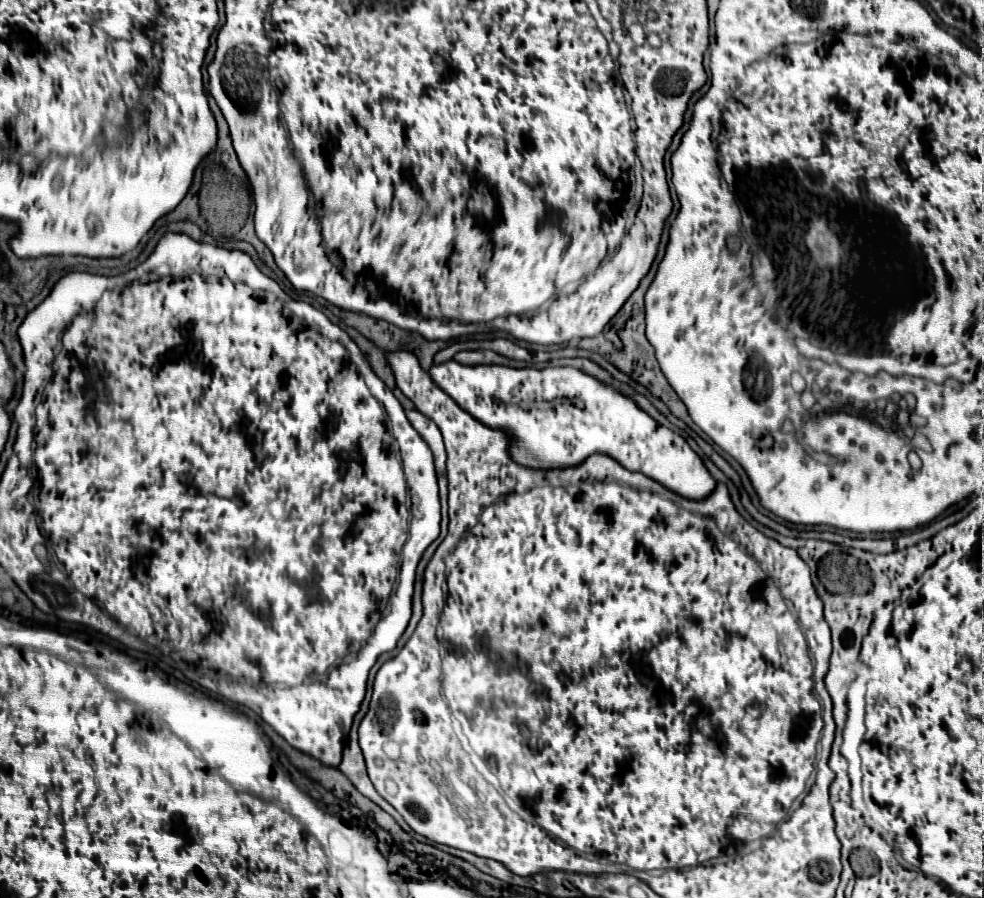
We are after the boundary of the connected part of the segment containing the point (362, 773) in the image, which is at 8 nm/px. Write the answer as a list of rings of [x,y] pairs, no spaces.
[[[356,724],[350,732],[350,738],[348,738],[348,744],[344,748],[344,758],[338,766],[348,778],[350,782],[356,786],[358,792],[362,792],[366,798],[370,798],[372,802],[376,802],[382,810],[388,812],[388,802],[384,798],[380,798],[380,794],[374,790],[368,774],[366,774],[366,766],[364,766],[364,758],[362,758],[362,750],[358,746],[358,738],[356,738]]]

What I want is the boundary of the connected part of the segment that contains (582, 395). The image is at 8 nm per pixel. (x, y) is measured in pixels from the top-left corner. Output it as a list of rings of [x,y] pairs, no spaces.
[[[450,360],[434,364],[430,376],[476,420],[516,434],[518,440],[512,446],[512,458],[524,466],[568,468],[594,452],[606,452],[624,468],[642,472],[690,500],[702,500],[716,488],[716,480],[682,436],[652,420],[632,398],[582,370],[464,366]]]

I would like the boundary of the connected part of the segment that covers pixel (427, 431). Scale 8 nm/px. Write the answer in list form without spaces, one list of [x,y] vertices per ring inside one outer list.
[[[406,410],[406,418],[410,420],[410,424],[414,426],[414,430],[428,442],[432,454],[434,454],[434,464],[436,464],[436,472],[438,472],[438,482],[440,486],[446,484],[446,450],[444,450],[444,442],[442,442],[442,434],[438,430],[438,426],[426,418],[424,414],[420,414],[418,410]]]

